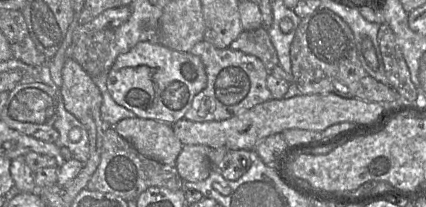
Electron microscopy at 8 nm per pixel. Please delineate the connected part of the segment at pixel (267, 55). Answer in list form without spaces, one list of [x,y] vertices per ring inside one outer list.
[[[262,26],[253,30],[243,30],[230,43],[229,48],[257,57],[263,62],[269,72],[275,66],[279,65],[277,52],[272,44],[268,31]]]

